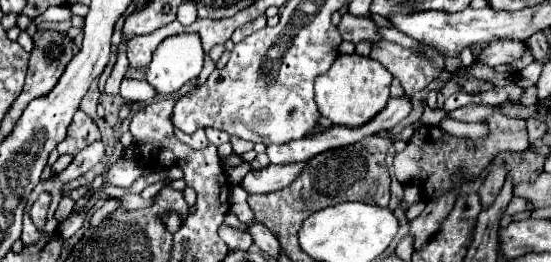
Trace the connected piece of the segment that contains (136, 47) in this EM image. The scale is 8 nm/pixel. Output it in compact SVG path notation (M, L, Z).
M164 26L160 30L156 30L154 34L146 34L146 36L134 36L130 42L128 42L128 60L130 60L130 66L136 66L136 68L146 68L150 64L150 58L154 54L154 50L158 48L158 44L168 38L168 36L174 36L178 34L178 30L174 26Z

